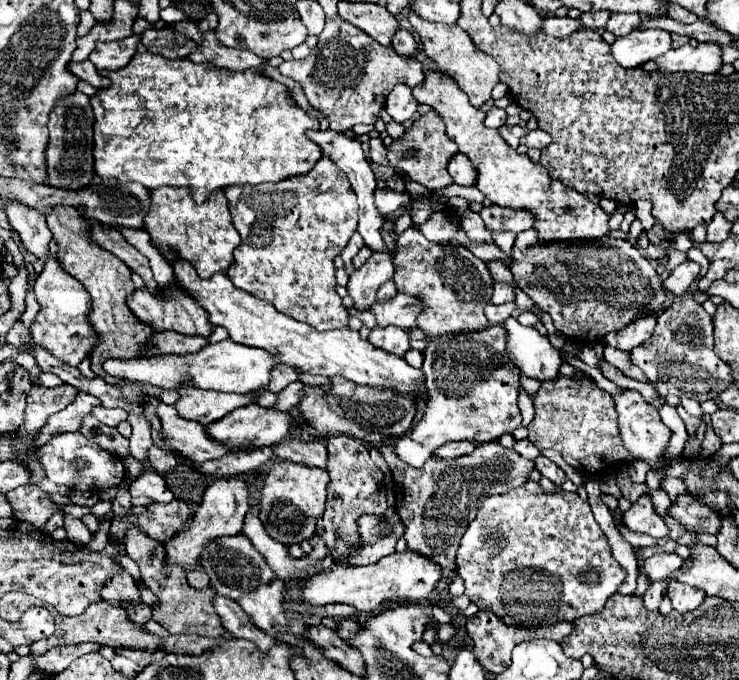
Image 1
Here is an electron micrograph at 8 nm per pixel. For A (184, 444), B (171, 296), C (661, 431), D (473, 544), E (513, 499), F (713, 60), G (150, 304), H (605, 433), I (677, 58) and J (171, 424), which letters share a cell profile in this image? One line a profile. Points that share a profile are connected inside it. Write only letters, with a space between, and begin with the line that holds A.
A J
B G
C
D E
F I
H

